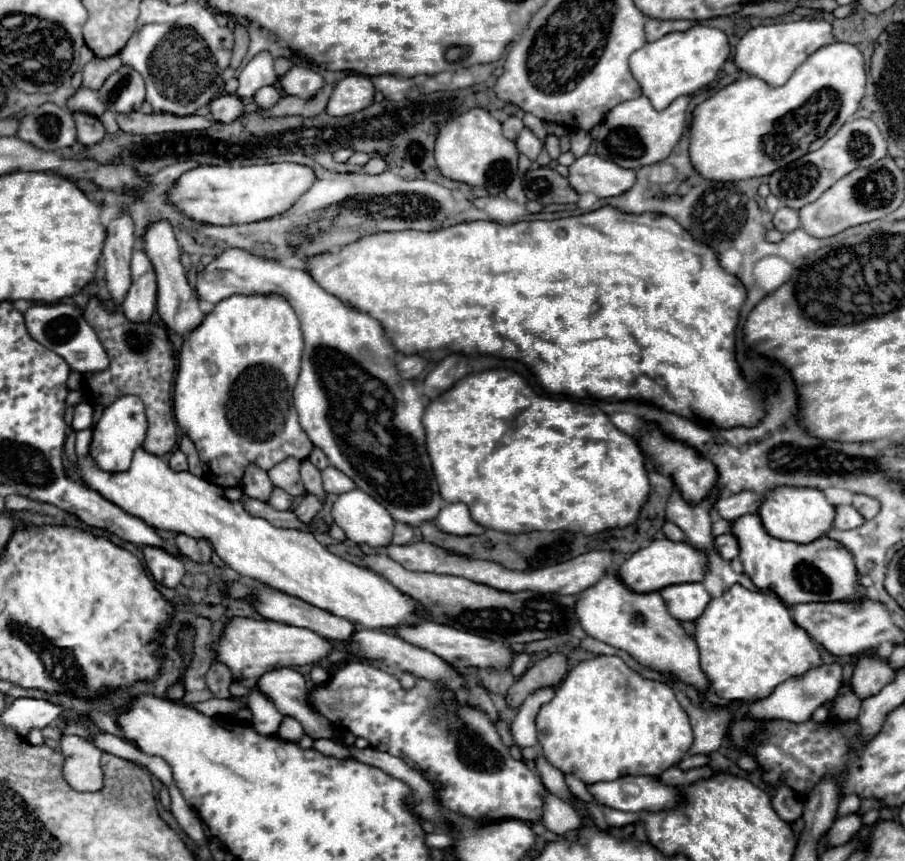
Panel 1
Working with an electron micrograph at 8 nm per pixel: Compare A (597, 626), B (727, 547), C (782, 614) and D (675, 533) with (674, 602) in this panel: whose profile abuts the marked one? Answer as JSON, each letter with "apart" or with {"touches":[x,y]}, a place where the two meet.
{"A":{"touches":[667,609]},"B":"apart","C":{"touches":[703,611]},"D":"apart"}

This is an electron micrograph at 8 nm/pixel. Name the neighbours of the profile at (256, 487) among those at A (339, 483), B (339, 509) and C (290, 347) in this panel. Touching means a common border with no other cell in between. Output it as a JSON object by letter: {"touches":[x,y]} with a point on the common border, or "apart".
{"A":"apart","B":"apart","C":{"touches":[247,467]}}

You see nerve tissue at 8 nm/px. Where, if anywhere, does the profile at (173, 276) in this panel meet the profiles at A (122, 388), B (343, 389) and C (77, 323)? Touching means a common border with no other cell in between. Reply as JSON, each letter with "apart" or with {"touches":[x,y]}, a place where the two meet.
{"A":{"touches":[167,330]},"B":{"touches":[197,296]},"C":"apart"}

